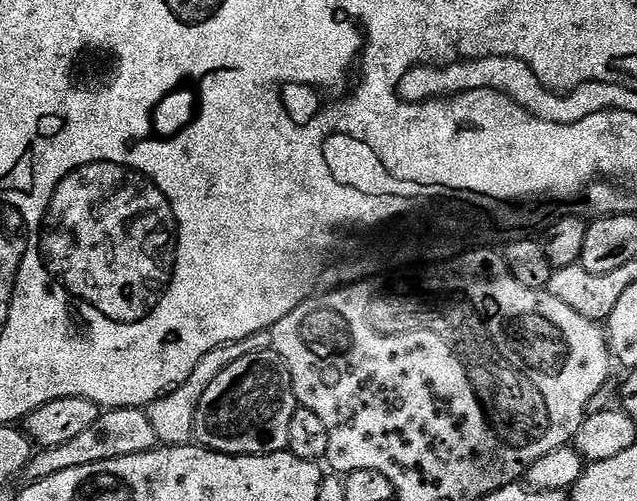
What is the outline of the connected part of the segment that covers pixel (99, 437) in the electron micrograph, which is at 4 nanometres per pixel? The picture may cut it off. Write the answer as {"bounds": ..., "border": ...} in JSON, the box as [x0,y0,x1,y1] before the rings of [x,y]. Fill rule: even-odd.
{"bounds":[25,409,158,482],"border":[[[143,409],[103,411],[89,431],[77,435],[70,443],[39,449],[27,464],[25,477],[28,482],[49,479],[49,475],[57,475],[57,471],[69,471],[69,467],[85,467],[89,463],[105,463],[109,459],[121,459],[125,455],[147,453],[158,445],[157,431],[153,431],[153,423],[149,423]]]}

